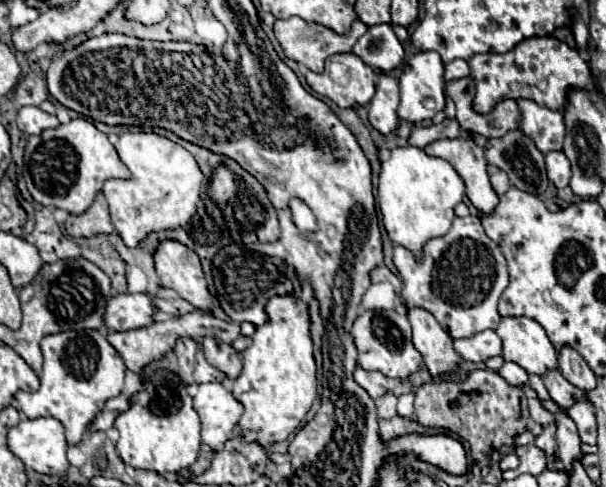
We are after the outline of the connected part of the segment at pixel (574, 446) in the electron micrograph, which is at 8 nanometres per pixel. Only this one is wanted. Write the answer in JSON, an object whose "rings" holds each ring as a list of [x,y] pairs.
{"rings":[[[552,399],[542,401],[542,407],[546,411],[550,411],[554,415],[554,419],[556,419],[556,443],[558,443],[556,455],[560,457],[560,461],[564,463],[564,467],[570,469],[570,465],[574,461],[582,459],[580,437],[578,437],[578,431],[576,431],[576,423],[570,419],[570,415],[566,413],[566,409],[560,407]]]}

